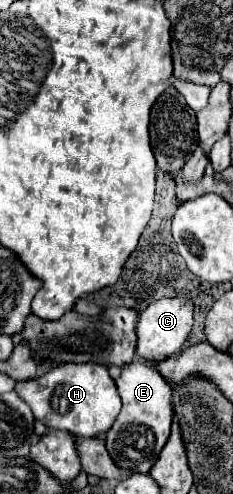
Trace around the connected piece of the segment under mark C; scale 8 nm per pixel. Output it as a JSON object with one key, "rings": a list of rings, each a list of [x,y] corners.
{"rings":[[[176,294],[174,298],[160,298],[148,304],[148,308],[142,310],[138,326],[136,326],[136,332],[138,332],[136,354],[144,358],[146,362],[154,362],[154,360],[164,360],[180,352],[184,344],[188,342],[192,324],[194,324],[194,304],[184,294]]]}

